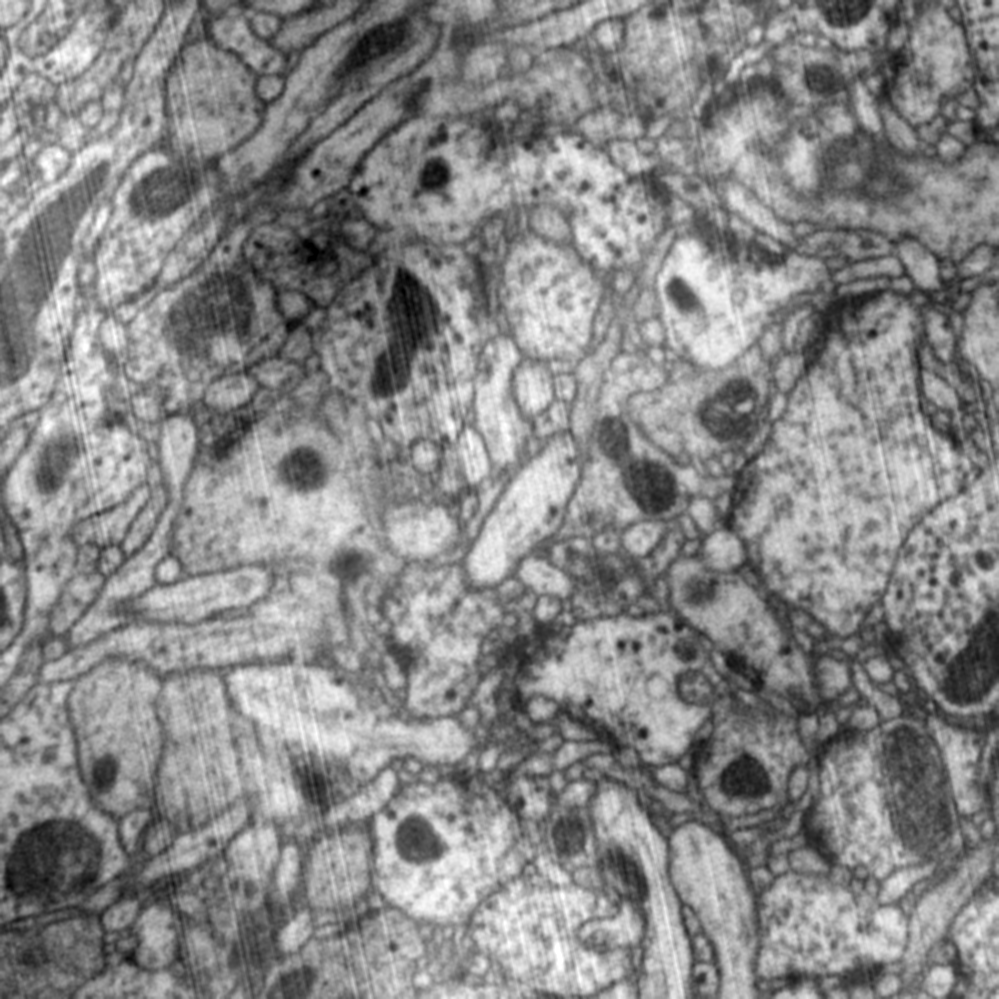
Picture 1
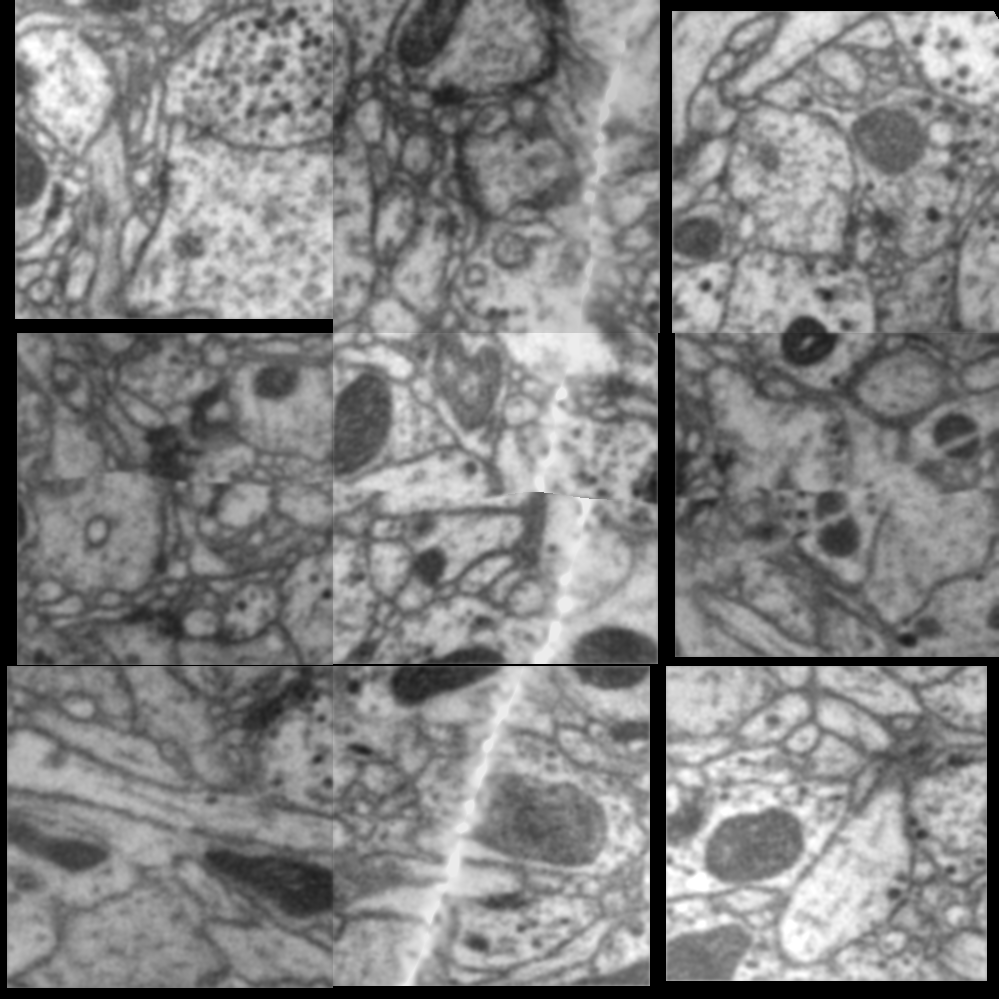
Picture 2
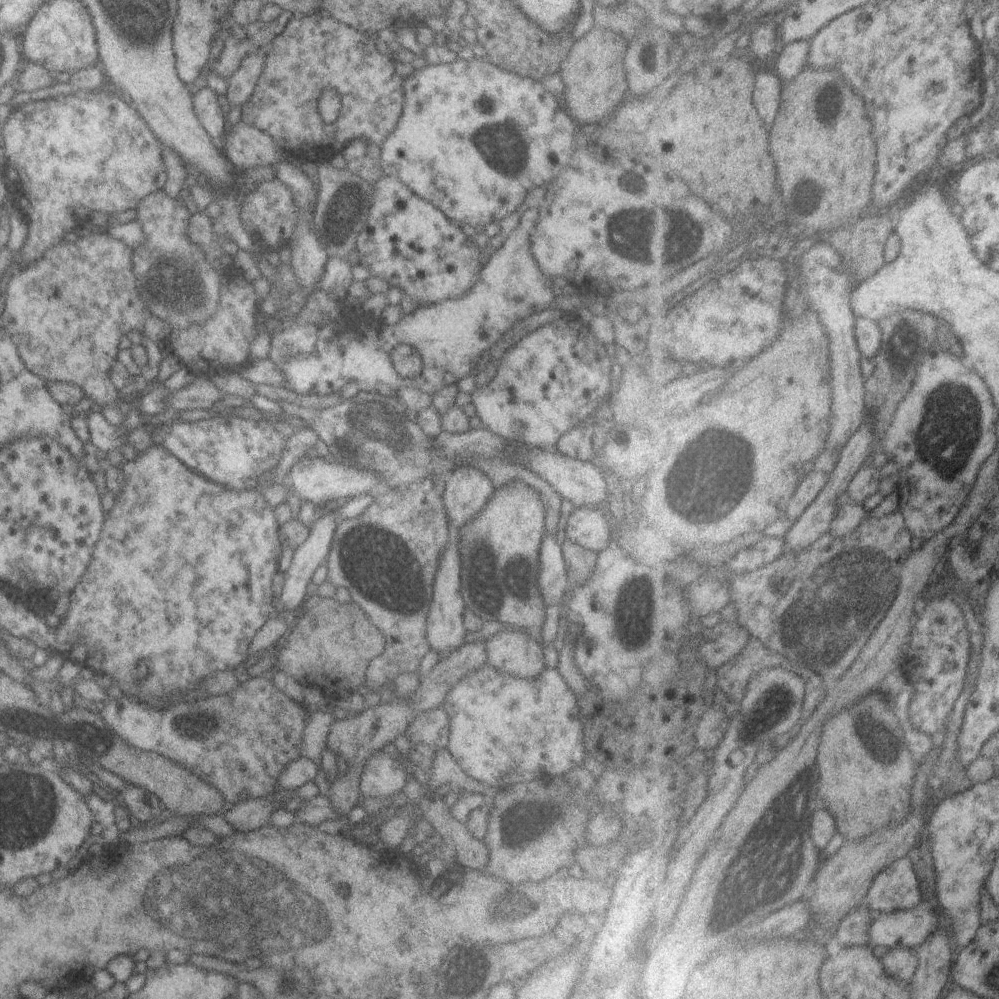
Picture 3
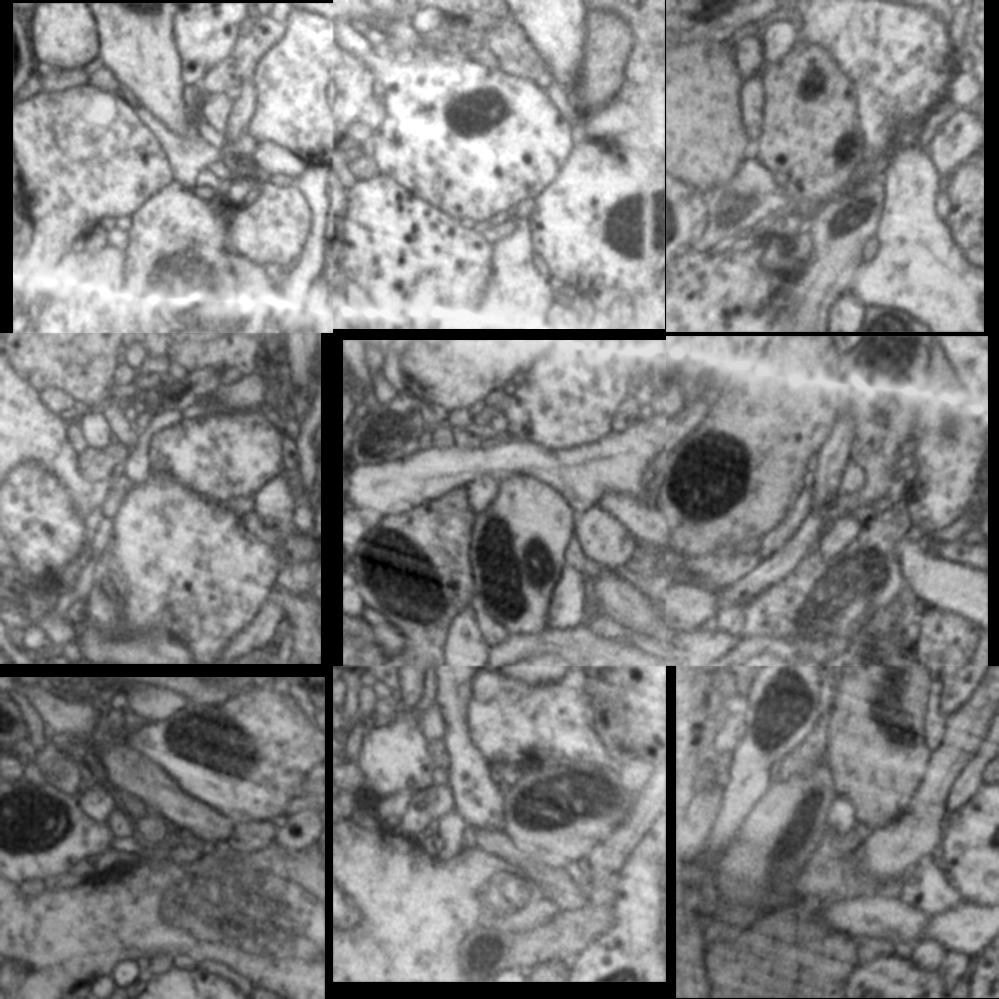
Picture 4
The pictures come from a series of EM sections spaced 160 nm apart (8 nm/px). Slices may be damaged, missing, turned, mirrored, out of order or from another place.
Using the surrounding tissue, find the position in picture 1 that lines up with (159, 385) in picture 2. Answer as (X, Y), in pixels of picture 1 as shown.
(802, 313)

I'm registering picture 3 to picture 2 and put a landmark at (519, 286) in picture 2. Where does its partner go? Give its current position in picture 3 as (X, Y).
(316, 361)

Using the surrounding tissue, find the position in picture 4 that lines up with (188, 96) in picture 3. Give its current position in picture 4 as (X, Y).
(192, 97)

